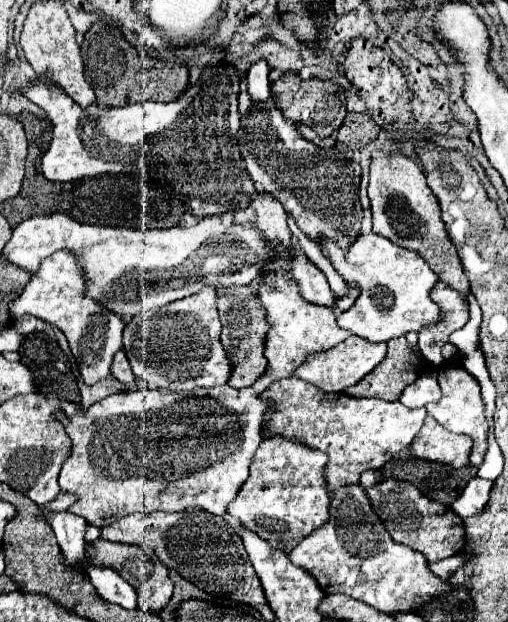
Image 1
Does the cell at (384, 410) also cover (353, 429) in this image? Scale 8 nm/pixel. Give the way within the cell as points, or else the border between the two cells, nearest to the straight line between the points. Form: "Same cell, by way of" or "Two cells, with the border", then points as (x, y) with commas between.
Same cell, by way of (369, 423)

